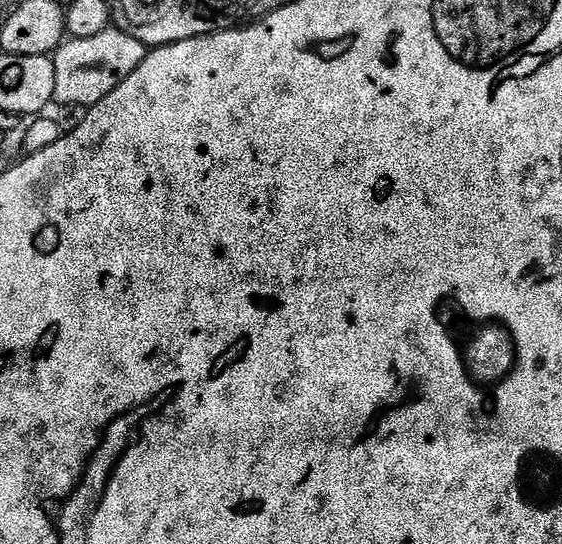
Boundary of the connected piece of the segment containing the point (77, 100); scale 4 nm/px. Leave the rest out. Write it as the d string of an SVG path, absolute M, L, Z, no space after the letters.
M111 28L100 32L100 36L70 38L54 51L52 57L56 68L56 92L54 102L62 106L95 106L112 88L116 88L138 65L146 59L148 47L136 36L123 30Z

